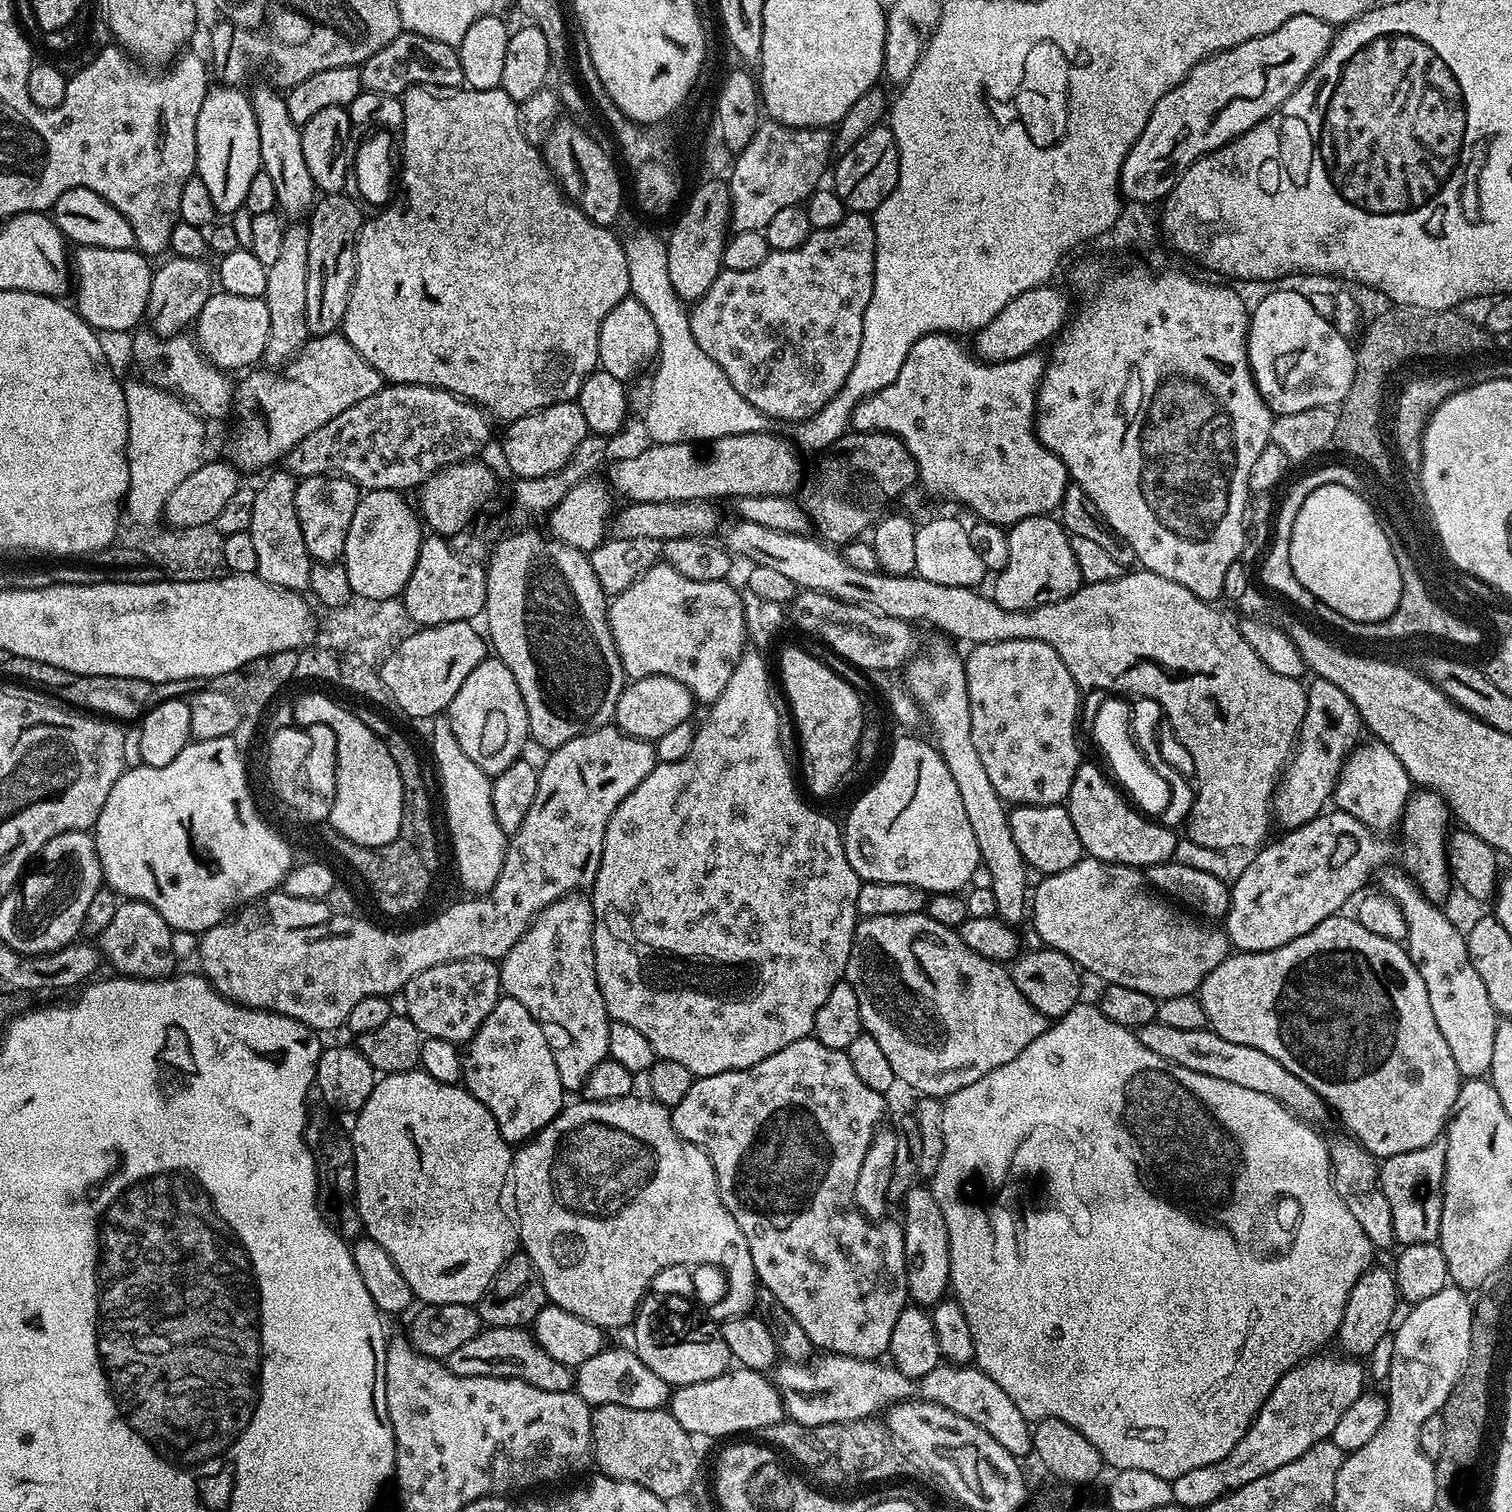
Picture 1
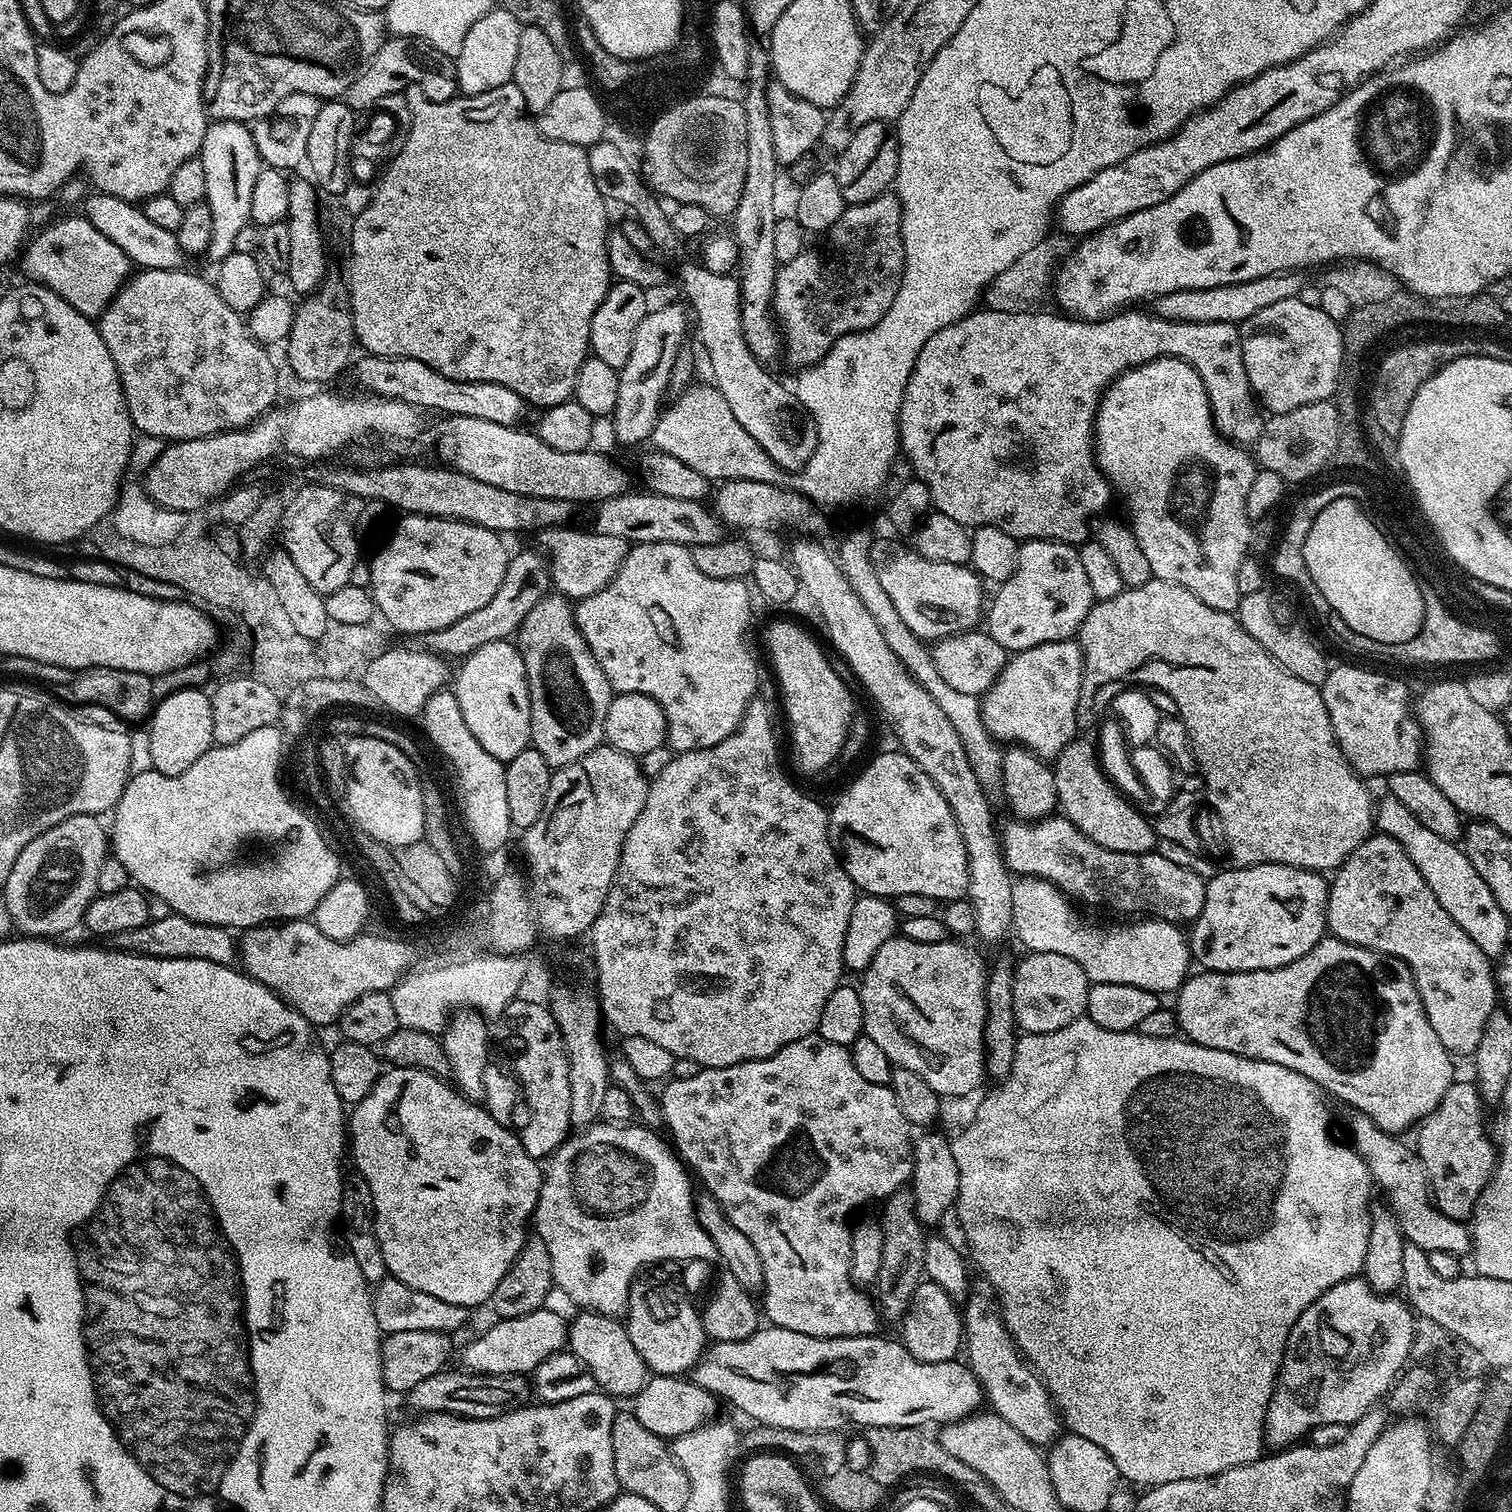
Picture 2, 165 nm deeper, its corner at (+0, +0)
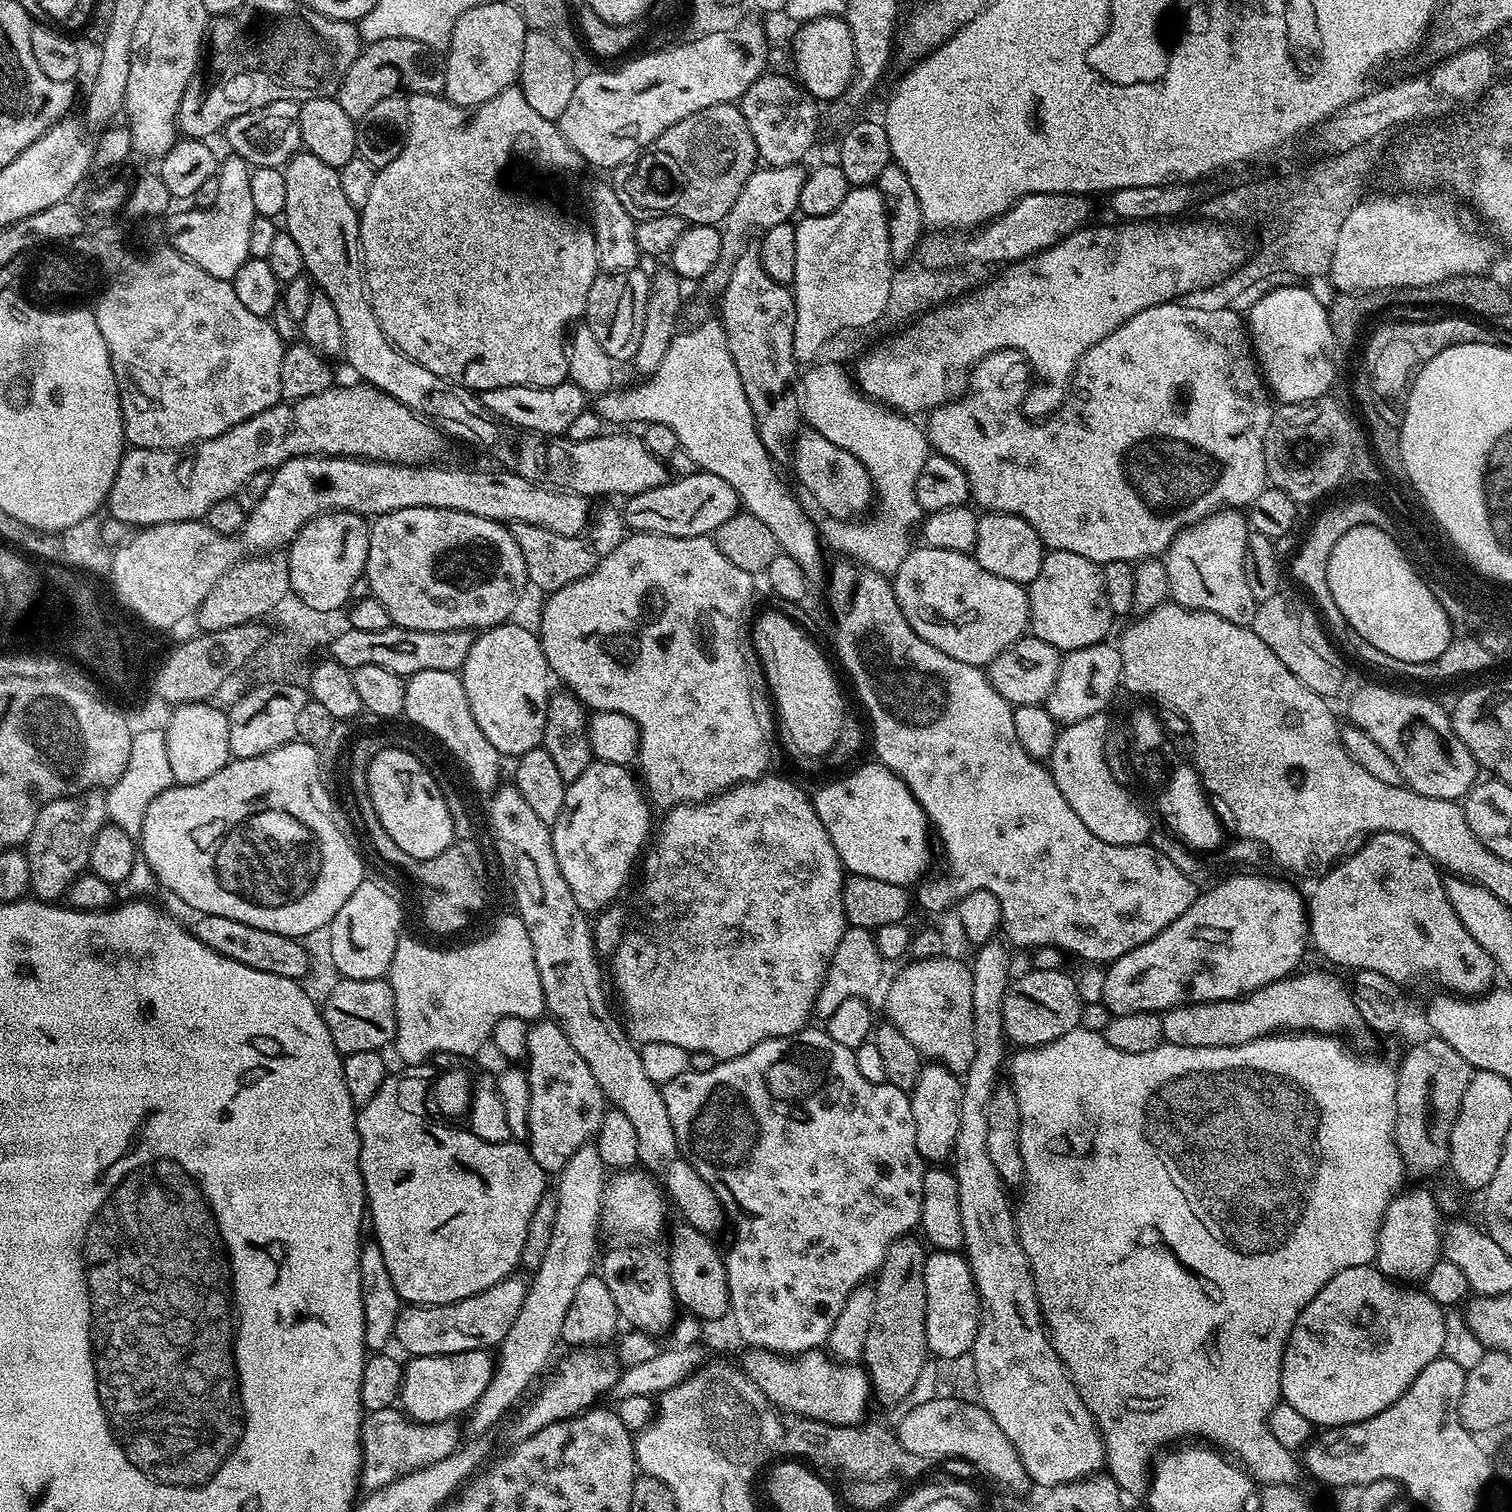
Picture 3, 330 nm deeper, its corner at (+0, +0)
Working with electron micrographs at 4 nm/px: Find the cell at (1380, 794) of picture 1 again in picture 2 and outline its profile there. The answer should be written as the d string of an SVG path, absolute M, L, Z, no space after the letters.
M1385 795L1384 801L1379 801L1374 812L1374 828L1377 833L1394 838L1406 850L1410 862L1418 866L1418 874L1426 878L1430 890L1434 890L1434 898L1442 902L1442 910L1470 934L1474 946L1482 950L1489 958L1499 958L1504 949L1509 947L1508 928L1510 922L1506 914L1502 914L1502 906L1490 894L1490 886L1486 886L1482 874L1474 870L1474 862L1465 854L1463 847L1455 840L1443 840L1434 834L1434 830L1426 830L1402 802L1398 802L1393 796Z

